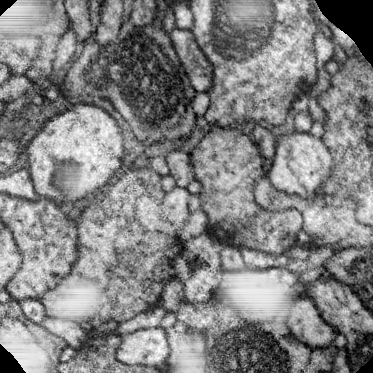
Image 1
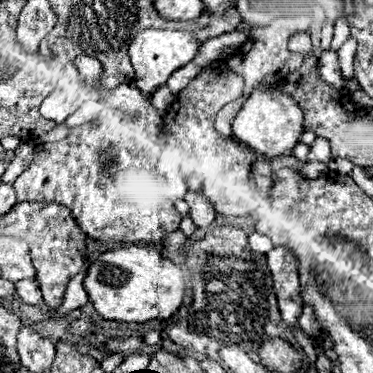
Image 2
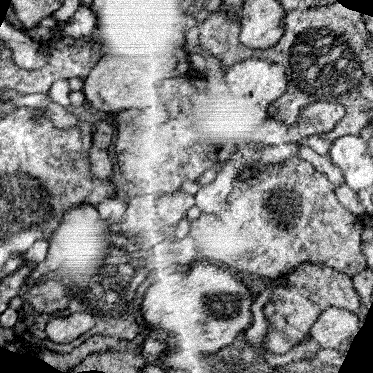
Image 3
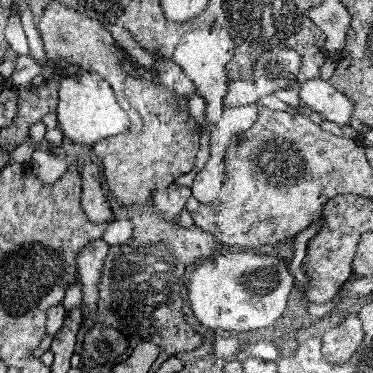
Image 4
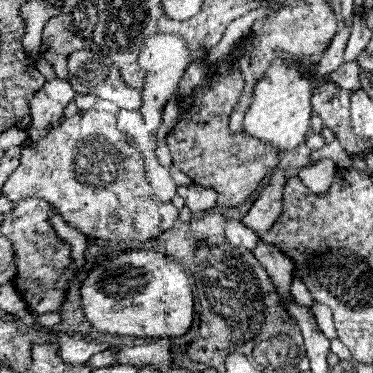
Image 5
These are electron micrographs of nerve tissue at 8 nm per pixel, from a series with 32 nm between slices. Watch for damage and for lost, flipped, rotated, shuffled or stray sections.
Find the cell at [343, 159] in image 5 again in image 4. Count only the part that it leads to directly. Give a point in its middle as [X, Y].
[23, 154]

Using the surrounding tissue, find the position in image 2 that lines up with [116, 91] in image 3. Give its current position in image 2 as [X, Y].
[266, 126]

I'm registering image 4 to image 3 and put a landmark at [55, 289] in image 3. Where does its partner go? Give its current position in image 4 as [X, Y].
[105, 331]

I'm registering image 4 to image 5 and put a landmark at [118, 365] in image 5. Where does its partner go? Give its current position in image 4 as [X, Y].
[257, 359]

